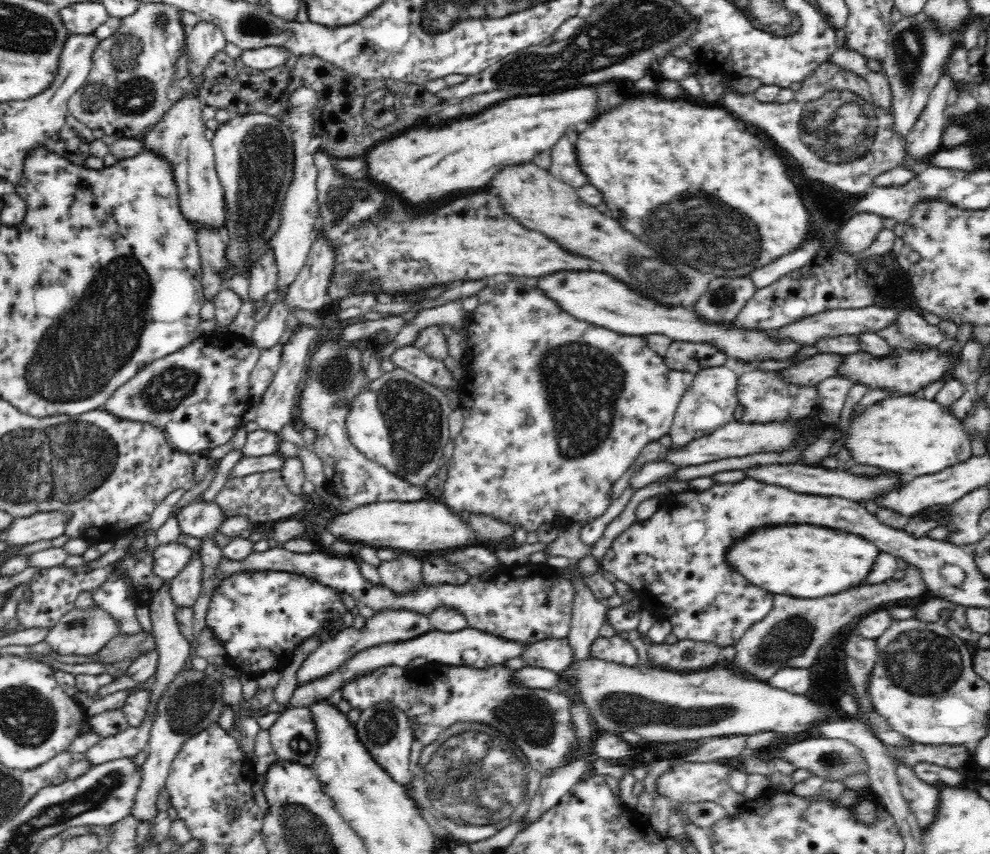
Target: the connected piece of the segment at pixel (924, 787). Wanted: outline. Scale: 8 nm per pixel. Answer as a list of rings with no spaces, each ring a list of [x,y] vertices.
[[[902,762],[896,765],[901,793],[908,801],[910,811],[914,813],[922,830],[928,830],[938,814],[940,802],[939,786],[922,781],[910,766]]]

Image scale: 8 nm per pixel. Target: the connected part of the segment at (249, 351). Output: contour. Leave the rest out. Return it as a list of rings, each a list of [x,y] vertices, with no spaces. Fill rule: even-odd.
[[[229,333],[202,336],[188,346],[145,366],[140,374],[136,374],[114,391],[105,402],[104,409],[120,420],[156,425],[164,431],[166,442],[178,452],[188,455],[205,454],[216,446],[226,444],[243,425],[244,414],[253,405],[250,395],[250,373],[254,370],[260,353],[261,350],[252,343]]]

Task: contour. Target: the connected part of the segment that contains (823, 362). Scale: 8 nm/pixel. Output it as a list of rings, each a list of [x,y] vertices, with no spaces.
[[[818,353],[797,364],[783,365],[780,373],[786,381],[796,385],[814,385],[826,378],[838,374],[838,366],[842,364],[842,355],[838,353]]]

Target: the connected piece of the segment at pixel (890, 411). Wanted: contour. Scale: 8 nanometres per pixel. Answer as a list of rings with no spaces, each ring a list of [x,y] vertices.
[[[921,395],[884,398],[870,405],[862,416],[854,416],[852,412],[850,420],[843,446],[851,451],[851,463],[886,468],[911,479],[940,472],[973,456],[962,420],[949,407]]]

